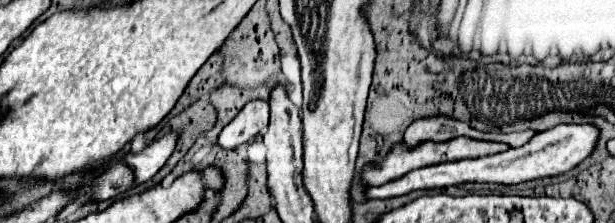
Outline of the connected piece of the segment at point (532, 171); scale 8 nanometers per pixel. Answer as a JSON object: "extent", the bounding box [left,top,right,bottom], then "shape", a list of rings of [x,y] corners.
{"extent":[367,124,599,198],"shape":[[[559,124],[551,130],[535,134],[525,146],[511,148],[507,152],[487,156],[487,158],[473,158],[473,160],[459,160],[459,162],[443,162],[435,166],[425,166],[407,172],[405,176],[391,180],[381,186],[367,186],[367,198],[393,198],[403,196],[413,190],[433,190],[433,188],[447,188],[453,184],[463,182],[497,182],[497,184],[519,184],[535,178],[545,176],[559,176],[573,170],[585,158],[589,158],[597,146],[599,128],[595,124]]]}

